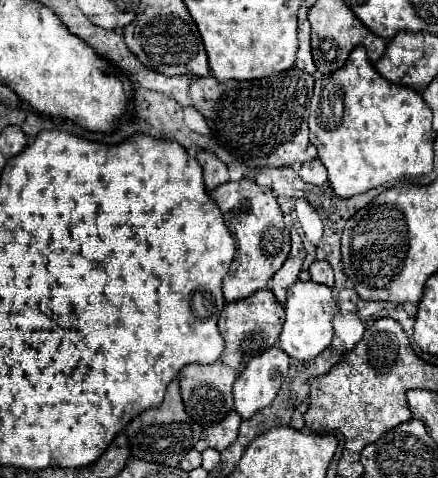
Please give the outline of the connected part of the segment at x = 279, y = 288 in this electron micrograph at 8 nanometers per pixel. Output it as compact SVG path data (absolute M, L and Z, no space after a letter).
M296 230L290 232L290 234L292 234L292 250L290 250L290 256L284 262L284 266L274 274L274 278L270 282L270 290L274 292L274 296L276 296L276 300L280 304L286 302L288 288L298 280L298 274L302 270L302 262L304 262L304 256L306 256L306 250L302 246L300 234Z

